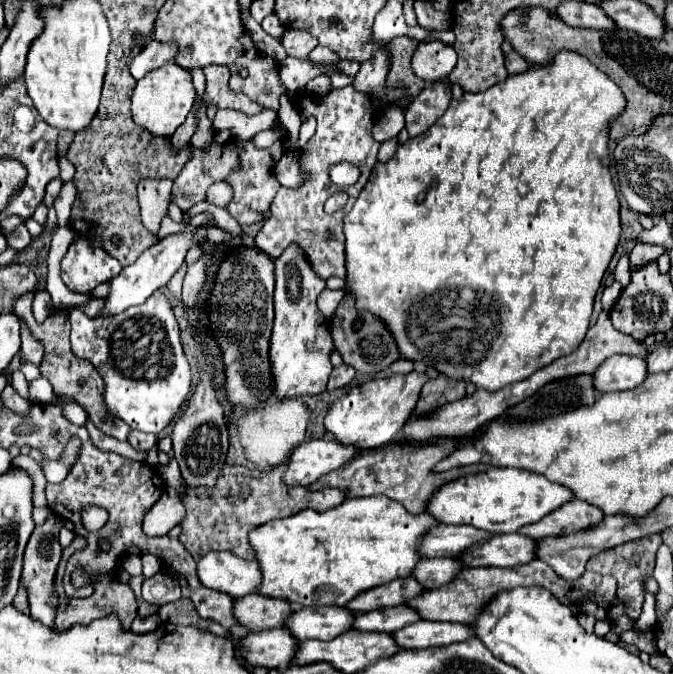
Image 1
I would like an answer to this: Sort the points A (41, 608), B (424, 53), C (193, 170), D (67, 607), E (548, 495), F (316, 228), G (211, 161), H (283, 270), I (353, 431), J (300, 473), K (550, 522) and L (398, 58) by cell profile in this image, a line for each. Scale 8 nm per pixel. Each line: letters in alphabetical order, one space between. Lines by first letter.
A
B
C G
D
E
F
H
I
J
K
L

